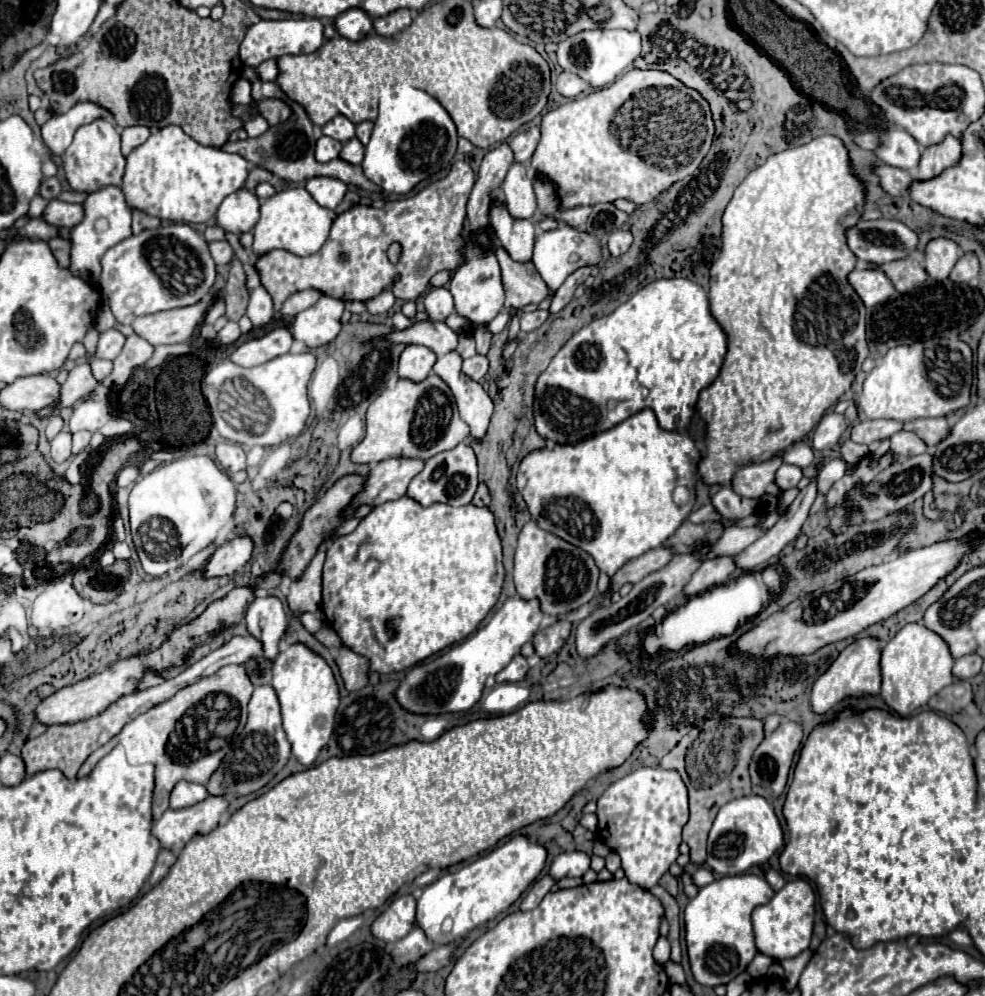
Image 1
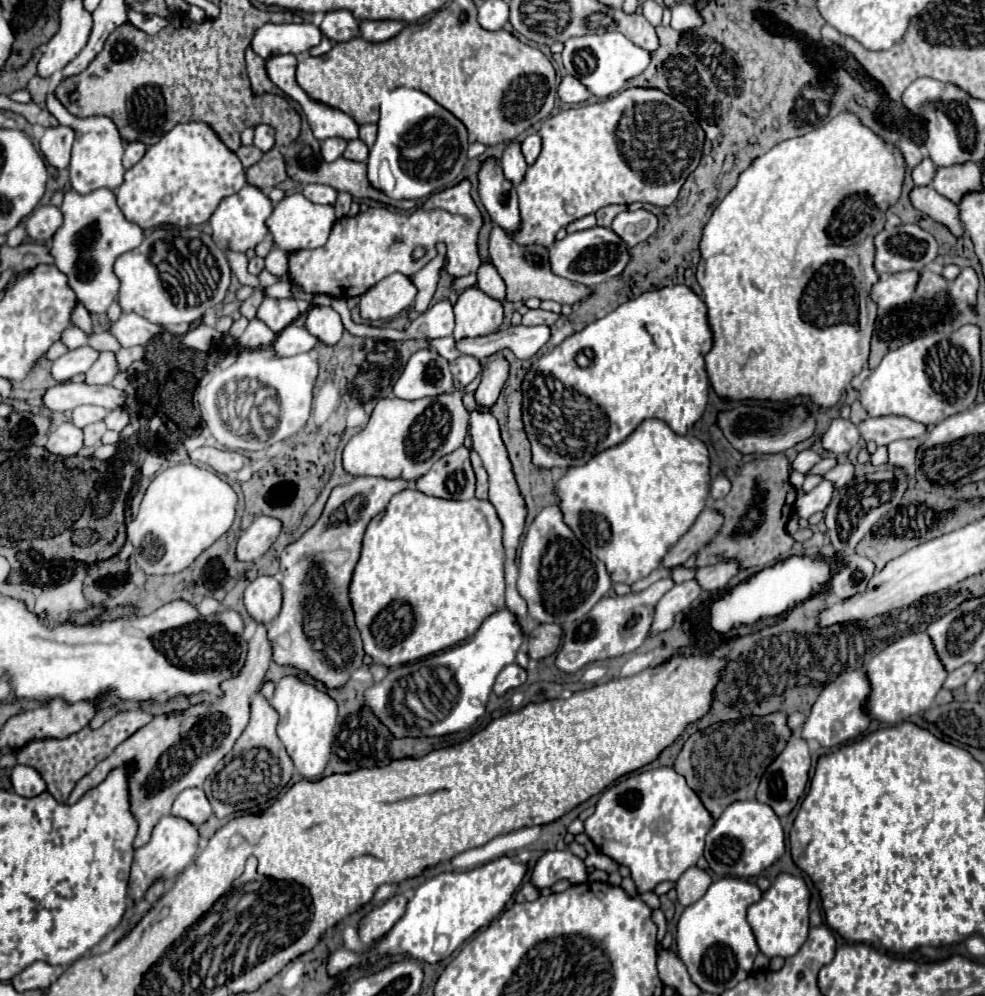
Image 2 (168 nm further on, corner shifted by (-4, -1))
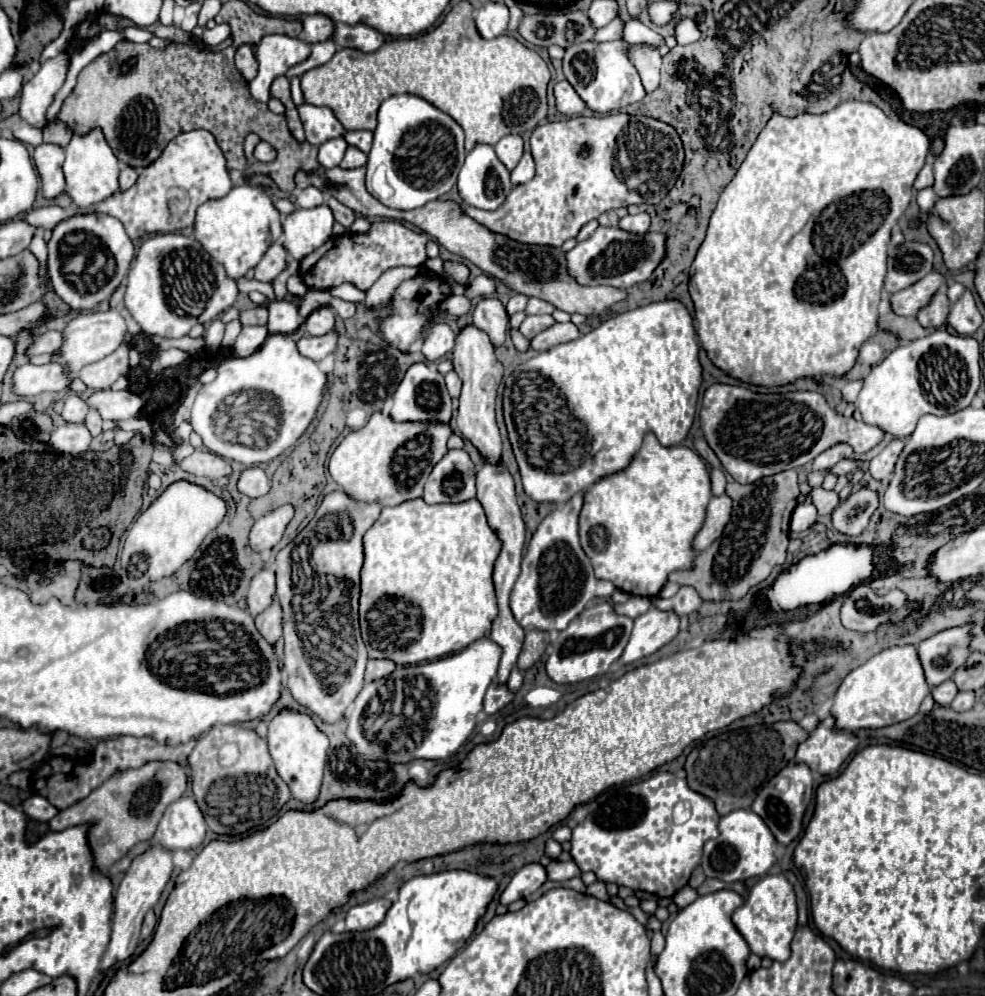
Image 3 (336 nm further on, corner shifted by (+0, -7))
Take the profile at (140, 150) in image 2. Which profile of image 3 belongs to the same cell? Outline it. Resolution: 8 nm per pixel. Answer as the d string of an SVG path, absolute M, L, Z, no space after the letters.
M123 165L123 169L121 169L121 175L119 175L119 189L129 189L135 181L137 181L137 169L135 167L131 167L131 165Z

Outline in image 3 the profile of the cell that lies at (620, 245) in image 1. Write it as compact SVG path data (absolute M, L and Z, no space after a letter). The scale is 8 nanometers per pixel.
M643 211L643 213L637 213L637 215L627 215L619 221L619 227L623 231L629 231L629 233L635 233L635 235L643 235L649 231L649 215Z

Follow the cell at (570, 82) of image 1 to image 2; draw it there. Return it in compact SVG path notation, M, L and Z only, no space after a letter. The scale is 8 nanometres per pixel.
M565 75L565 77L563 77L563 81L559 83L557 93L559 93L559 99L561 99L563 103L569 103L569 105L585 103L585 101L589 99L589 95L591 95L591 93L587 91L587 87L585 87L579 79L575 79L575 77L571 77L571 75Z

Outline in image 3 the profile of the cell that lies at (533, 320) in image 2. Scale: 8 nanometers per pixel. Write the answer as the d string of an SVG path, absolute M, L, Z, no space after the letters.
M527 315L527 317L525 317L525 321L521 323L519 331L523 333L523 337L531 339L531 337L533 337L533 335L537 335L539 331L543 331L543 329L551 327L553 323L555 323L555 319L553 319L551 315Z

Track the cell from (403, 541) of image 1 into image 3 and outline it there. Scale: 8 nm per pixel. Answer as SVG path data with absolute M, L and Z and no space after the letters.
M411 499L395 507L383 507L381 517L365 533L363 547L365 561L361 569L359 621L363 643L371 659L415 665L457 653L489 633L497 617L491 571L501 543L489 527L477 499L451 505L429 505L423 499Z

